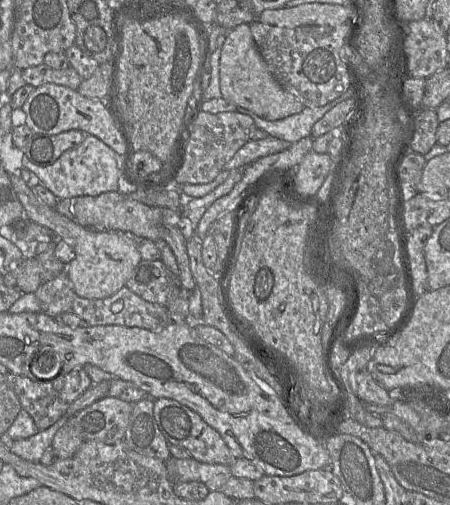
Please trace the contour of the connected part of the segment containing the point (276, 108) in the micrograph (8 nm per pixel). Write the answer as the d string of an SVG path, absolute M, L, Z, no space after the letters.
M240 24L227 32L220 54L220 91L226 101L250 110L268 121L298 114L305 108L275 79L256 46L249 24Z

